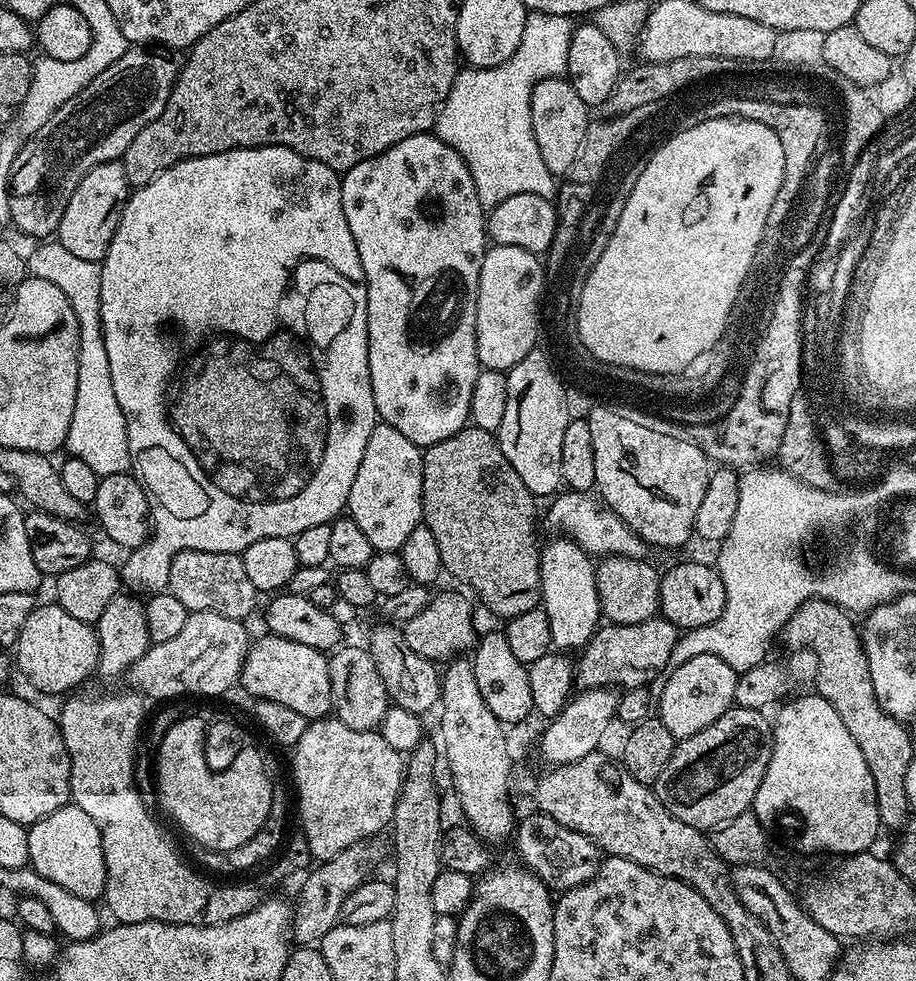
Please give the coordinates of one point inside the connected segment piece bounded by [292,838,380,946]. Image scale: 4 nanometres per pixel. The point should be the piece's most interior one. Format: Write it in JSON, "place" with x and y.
{"place":[318,911]}

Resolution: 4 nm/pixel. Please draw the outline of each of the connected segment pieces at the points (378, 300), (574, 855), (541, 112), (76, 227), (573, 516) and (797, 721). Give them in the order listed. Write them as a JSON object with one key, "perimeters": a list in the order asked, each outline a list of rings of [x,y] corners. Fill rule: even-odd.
{"perimeters":[[[[426,132],[398,142],[374,158],[358,162],[349,172],[343,173],[340,189],[346,226],[350,226],[350,234],[354,234],[368,291],[368,361],[377,417],[383,423],[394,426],[394,430],[406,434],[406,438],[418,446],[437,444],[469,423],[470,398],[474,394],[474,382],[478,382],[478,374],[482,371],[476,349],[476,311],[478,278],[486,251],[486,210],[478,202],[476,187],[464,159],[439,136]]],[[[543,814],[528,816],[524,821],[517,823],[514,828],[514,841],[516,840],[516,852],[520,855],[519,863],[527,868],[532,875],[537,876],[550,890],[567,890],[576,888],[579,884],[585,884],[600,868],[602,853],[600,847],[590,838],[554,822],[554,818]]],[[[553,78],[539,80],[532,91],[532,129],[538,142],[538,150],[542,154],[542,162],[553,176],[560,178],[562,174],[571,173],[574,158],[578,158],[578,146],[582,146],[582,138],[590,123],[590,109],[578,98],[574,86],[567,79]]],[[[111,160],[94,166],[78,182],[70,202],[66,202],[66,210],[55,231],[60,244],[66,246],[66,250],[70,250],[70,254],[74,254],[77,258],[97,262],[103,260],[114,238],[114,230],[118,226],[124,209],[124,201],[129,195],[130,185],[124,165],[120,160]]],[[[561,491],[551,501],[553,504],[548,508],[549,526],[561,528],[564,531],[561,533],[566,534],[567,539],[576,541],[585,552],[596,558],[603,558],[605,556],[643,557],[646,545],[640,539],[640,535],[626,522],[622,522],[622,518],[618,518],[611,508],[601,506],[595,499],[592,501],[592,498],[591,495],[583,492]]],[[[797,695],[789,699],[779,709],[781,712],[777,714],[776,720],[774,716],[770,762],[766,766],[762,786],[758,786],[758,794],[754,798],[751,811],[755,812],[758,822],[762,823],[764,820],[772,820],[772,808],[781,808],[784,804],[792,804],[792,808],[804,808],[808,815],[806,843],[810,845],[810,853],[867,852],[873,847],[876,835],[881,835],[882,832],[874,794],[874,778],[870,778],[870,766],[866,766],[866,758],[862,758],[862,750],[858,750],[858,742],[850,738],[850,730],[842,726],[838,710],[834,710],[834,706],[830,706],[830,702],[826,702],[823,696],[811,695]]]]}

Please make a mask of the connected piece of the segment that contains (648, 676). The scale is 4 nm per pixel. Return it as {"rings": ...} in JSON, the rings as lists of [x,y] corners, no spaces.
{"rings":[[[650,619],[638,624],[604,624],[588,640],[574,666],[577,689],[615,687],[622,690],[650,684],[667,664],[678,639],[678,630],[667,620]]]}

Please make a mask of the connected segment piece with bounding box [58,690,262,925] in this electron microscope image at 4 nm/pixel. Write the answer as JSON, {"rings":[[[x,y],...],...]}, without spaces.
{"rings":[[[127,690],[128,692],[116,692],[113,696],[76,696],[65,699],[64,709],[58,721],[58,727],[64,745],[68,751],[68,757],[72,765],[70,766],[70,786],[72,787],[71,803],[77,804],[82,810],[86,810],[86,814],[90,814],[90,818],[94,818],[94,826],[98,826],[98,834],[102,834],[102,854],[106,858],[106,886],[104,887],[103,903],[108,903],[108,908],[112,911],[113,921],[116,924],[137,924],[138,922],[146,922],[153,920],[154,922],[162,922],[163,924],[225,924],[234,918],[238,918],[242,914],[246,914],[250,910],[254,910],[257,904],[261,903],[262,892],[259,887],[251,888],[248,884],[211,884],[204,876],[199,876],[182,857],[176,853],[174,845],[168,841],[166,833],[160,829],[160,824],[154,817],[148,813],[148,808],[144,805],[144,800],[140,797],[140,792],[135,788],[136,784],[136,743],[139,742],[140,736],[142,740],[142,729],[146,724],[146,716],[144,720],[144,703],[145,697],[139,691]]]}

